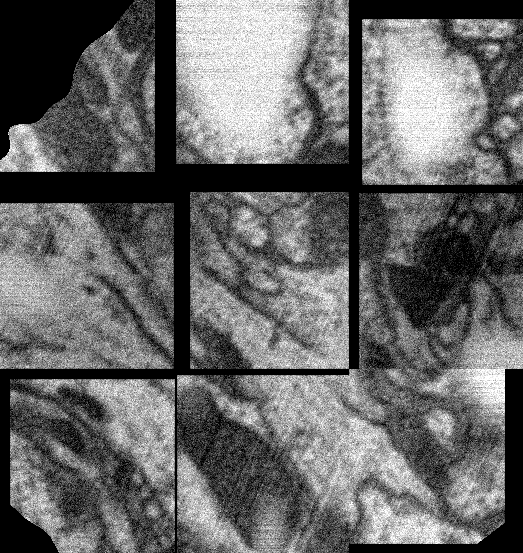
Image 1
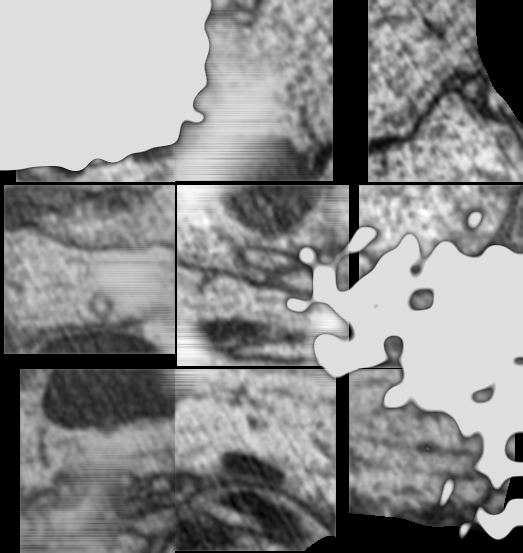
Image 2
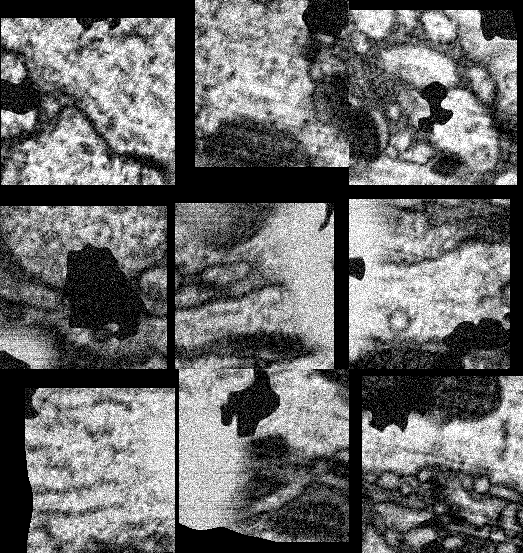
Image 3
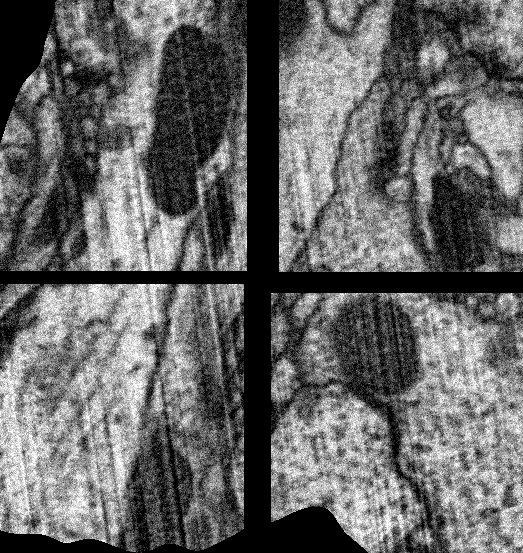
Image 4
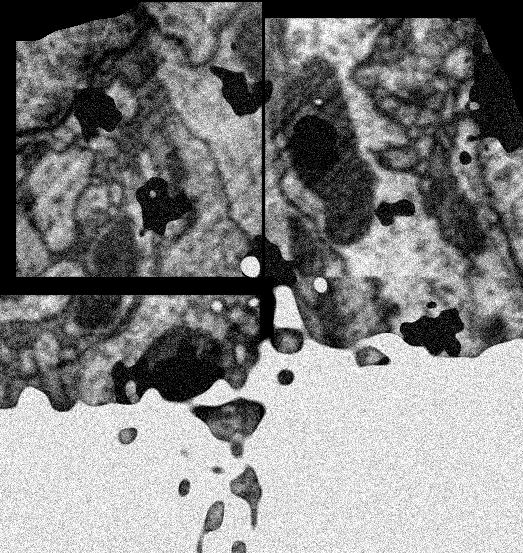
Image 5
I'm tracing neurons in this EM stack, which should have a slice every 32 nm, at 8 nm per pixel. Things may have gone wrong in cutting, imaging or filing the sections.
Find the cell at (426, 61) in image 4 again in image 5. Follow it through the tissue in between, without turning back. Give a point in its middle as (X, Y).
(119, 97)

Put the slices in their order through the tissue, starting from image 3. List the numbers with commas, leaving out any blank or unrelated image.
3, 2, 1, 4, 5

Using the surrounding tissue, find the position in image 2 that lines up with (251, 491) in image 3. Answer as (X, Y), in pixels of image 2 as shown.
(256, 508)

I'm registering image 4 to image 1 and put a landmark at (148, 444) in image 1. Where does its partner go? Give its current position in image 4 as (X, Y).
(112, 187)

